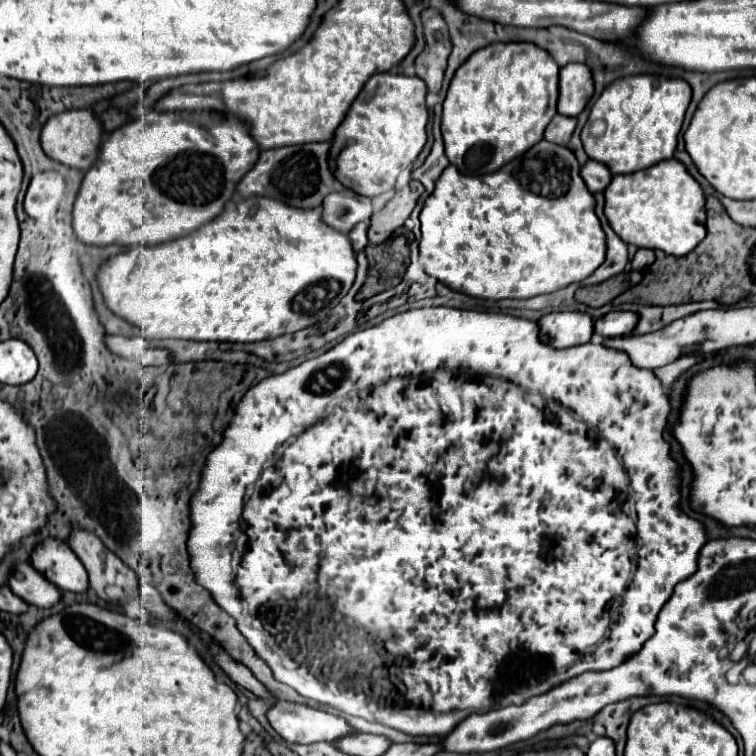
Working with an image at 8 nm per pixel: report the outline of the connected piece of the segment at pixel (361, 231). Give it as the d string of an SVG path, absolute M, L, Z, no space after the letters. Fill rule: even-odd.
M360 222L360 224L356 224L356 228L348 234L348 236L350 236L350 240L352 240L352 248L354 248L354 252L364 250L364 246L368 244L366 230L368 230L368 222Z

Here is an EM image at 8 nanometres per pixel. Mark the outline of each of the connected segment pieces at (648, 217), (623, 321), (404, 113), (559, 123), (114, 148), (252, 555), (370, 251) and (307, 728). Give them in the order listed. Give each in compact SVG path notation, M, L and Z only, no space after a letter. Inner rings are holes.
M674 158L654 164L650 170L614 176L604 196L604 214L610 222L610 228L622 236L626 244L686 256L706 236L704 192L700 184L686 172L686 168Z
M610 312L594 322L594 332L604 340L626 336L632 332L636 322L638 322L638 316L634 312Z
M374 74L330 140L330 170L340 184L360 196L378 196L394 188L398 174L408 168L426 144L426 84L418 76ZM346 174L346 178L338 176Z
M556 114L556 116L552 118L552 122L548 124L548 128L546 128L546 132L544 132L544 138L546 138L548 142L566 146L568 140L570 140L570 136L572 136L572 132L574 132L574 128L576 128L576 118L568 118L568 116Z
M148 112L114 130L100 144L98 160L86 172L74 202L74 234L80 242L94 246L160 244L186 236L224 210L238 182L256 160L258 148L248 136L248 128L234 116L208 112Z
M444 306L408 310L368 330L346 336L334 348L312 360L304 360L288 372L264 378L242 396L234 418L222 434L222 444L208 454L198 492L194 492L194 500L190 500L190 568L196 582L236 620L242 636L270 666L278 682L294 688L304 698L400 730L408 736L446 736L458 722L478 710L518 706L524 704L526 698L544 694L584 672L616 668L634 656L654 634L658 612L672 596L674 586L696 572L696 560L706 544L704 524L680 510L682 468L672 458L670 444L664 440L670 410L670 398L652 370L636 368L626 352L606 348L598 340L554 350L540 342L538 324L526 318ZM328 406L334 408L322 416ZM320 418L322 424L315 424ZM300 432L302 436L298 436L294 444L286 444L286 448L270 460L280 444L296 438ZM250 484L254 484L254 490L250 498L244 500ZM236 522L244 524L244 528L234 540L232 530ZM232 550L240 552L236 576L232 576L230 566ZM330 556L333 557L330 564L319 568L323 558ZM346 624L350 624L356 634L346 634Z
M394 234L378 246L368 246L366 256L370 262L368 278L358 292L358 298L370 298L402 282L404 272L410 264L410 240L404 234Z
M276 700L266 712L266 718L286 742L296 744L330 742L354 732L340 716L288 700Z

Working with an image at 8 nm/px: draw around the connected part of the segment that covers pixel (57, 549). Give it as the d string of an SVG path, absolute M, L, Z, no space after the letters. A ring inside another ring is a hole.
M44 540L32 554L32 566L60 590L84 594L90 588L84 564L64 542Z

